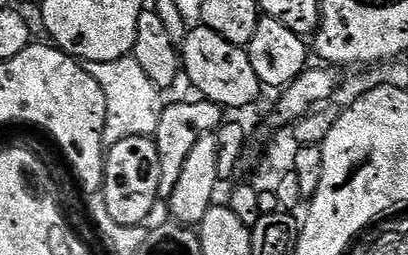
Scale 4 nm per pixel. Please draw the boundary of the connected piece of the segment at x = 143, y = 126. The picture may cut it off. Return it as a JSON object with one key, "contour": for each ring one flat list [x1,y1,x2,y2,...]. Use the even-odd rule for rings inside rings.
{"contour":[[129,55,106,63,89,61,86,68,88,74,98,83,98,87,102,87,102,95,106,95,105,146,122,143,122,139,131,137,152,137,158,127,158,119,162,119,166,98,158,86,150,83,146,71,138,67,136,60]]}

